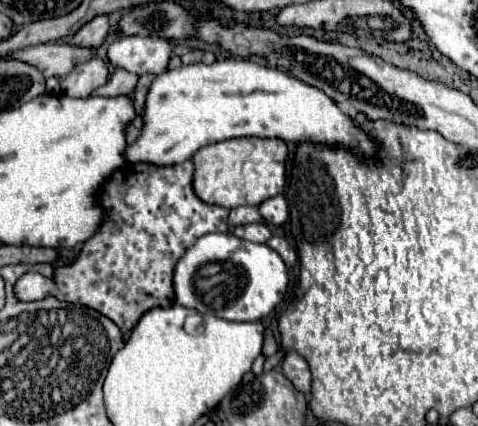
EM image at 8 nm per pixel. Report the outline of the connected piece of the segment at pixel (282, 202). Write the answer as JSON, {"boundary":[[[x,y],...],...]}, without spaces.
{"boundary":[[[275,195],[259,205],[259,213],[269,225],[283,225],[289,219],[288,202],[284,195]]]}

